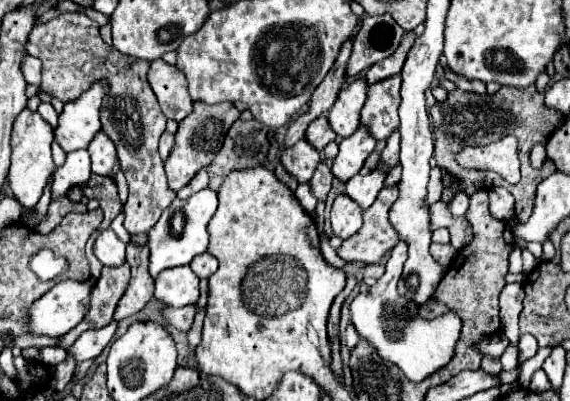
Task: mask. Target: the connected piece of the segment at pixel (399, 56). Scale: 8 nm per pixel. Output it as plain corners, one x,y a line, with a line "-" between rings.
418,25
418,27
416,27
414,31
410,31
410,33
404,33
400,47
398,47
390,57
386,57
384,61
376,63
374,67
370,67
370,69
366,71
366,75
364,75
366,83
372,85
372,83
378,83
378,81
382,81
382,79
388,79
388,77
400,73
400,69
402,69
402,65
404,65
404,61
406,61
406,55
408,55
408,51
410,51
410,47
414,45
414,41
416,41
422,33
424,33
424,27
422,27
422,25

